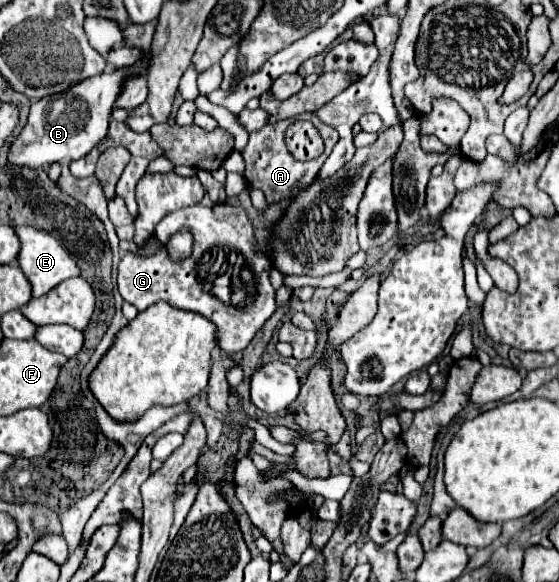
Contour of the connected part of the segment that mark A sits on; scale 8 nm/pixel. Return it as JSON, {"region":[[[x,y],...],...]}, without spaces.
{"region":[[[306,113],[306,115],[302,115],[302,119],[318,125],[318,131],[320,131],[320,135],[322,135],[322,139],[326,143],[326,151],[324,151],[324,155],[318,157],[318,161],[298,161],[298,159],[294,159],[290,155],[290,151],[286,149],[286,143],[284,143],[284,133],[286,133],[290,121],[270,123],[266,127],[262,127],[260,131],[250,133],[248,145],[242,149],[242,157],[246,161],[246,181],[248,181],[250,187],[260,189],[266,195],[268,203],[278,203],[282,199],[294,199],[304,187],[308,187],[316,179],[324,159],[330,155],[332,147],[338,141],[338,133],[332,127],[324,125],[314,113]]]}

